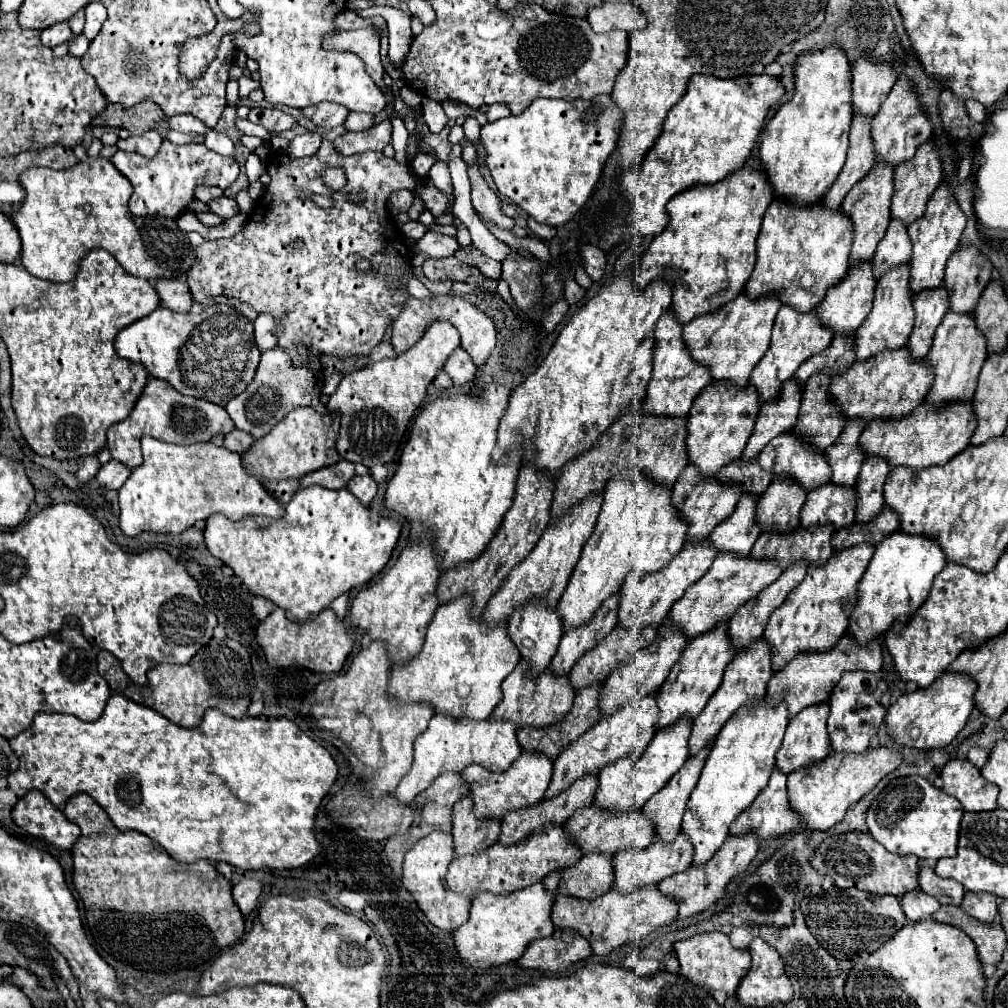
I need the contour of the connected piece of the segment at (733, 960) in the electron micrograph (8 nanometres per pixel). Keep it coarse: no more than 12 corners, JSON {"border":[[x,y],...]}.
{"border":[[723,933],[675,943],[681,975],[735,995],[749,951]]}

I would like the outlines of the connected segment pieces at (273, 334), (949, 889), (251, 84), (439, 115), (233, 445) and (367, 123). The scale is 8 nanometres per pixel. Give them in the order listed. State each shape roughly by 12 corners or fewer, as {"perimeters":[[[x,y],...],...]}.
{"perimeters":[[[269,315],[253,321],[261,353],[277,347],[275,321]],[[921,867],[921,891],[941,905],[961,905],[965,889]],[[249,77],[239,79],[239,99],[247,99],[259,89],[259,81]],[[423,97],[423,119],[439,133],[449,119],[439,101]],[[235,429],[225,437],[229,451],[243,455],[251,445],[249,433]],[[349,113],[345,131],[365,131],[373,125],[369,113]]]}

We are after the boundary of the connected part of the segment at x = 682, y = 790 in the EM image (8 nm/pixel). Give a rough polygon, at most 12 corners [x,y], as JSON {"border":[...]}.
{"border":[[705,757],[685,761],[643,807],[659,841],[673,843]]}

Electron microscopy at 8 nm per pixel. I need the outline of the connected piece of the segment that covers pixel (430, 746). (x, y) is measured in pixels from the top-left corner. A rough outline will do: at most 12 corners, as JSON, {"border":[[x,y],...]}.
{"border":[[435,715],[395,789],[409,805],[441,773],[505,771],[521,755],[511,721]]}

